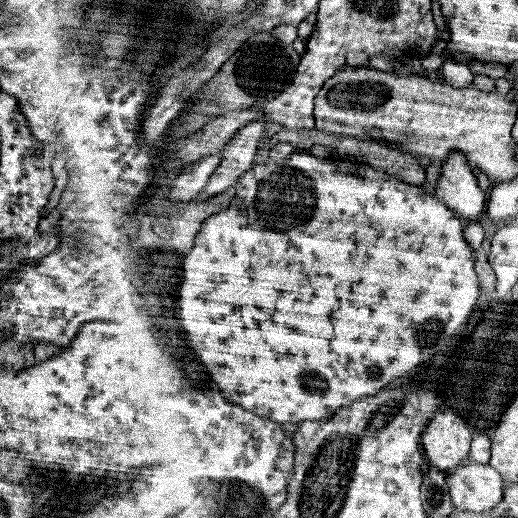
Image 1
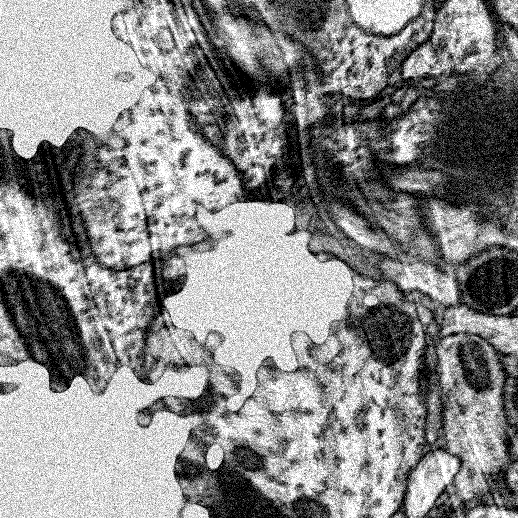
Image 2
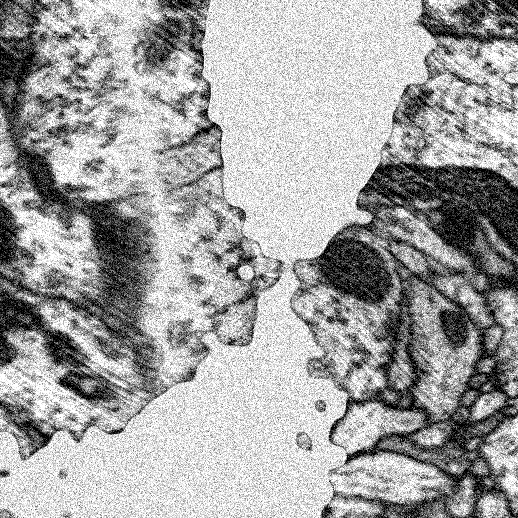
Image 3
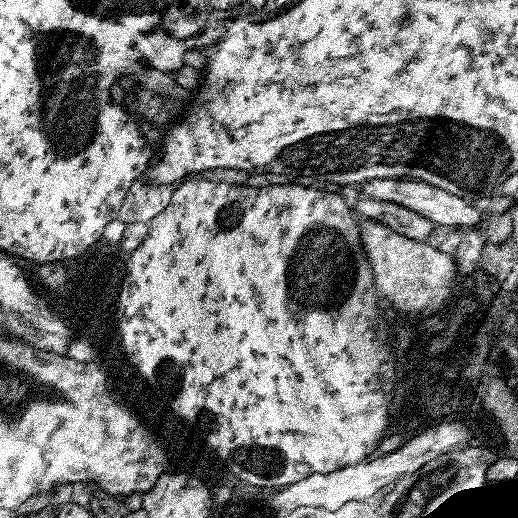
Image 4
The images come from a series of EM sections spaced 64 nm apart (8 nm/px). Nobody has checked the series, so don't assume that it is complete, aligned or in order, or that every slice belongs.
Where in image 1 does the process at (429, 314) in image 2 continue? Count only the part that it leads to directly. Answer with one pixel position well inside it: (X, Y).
(281, 150)

